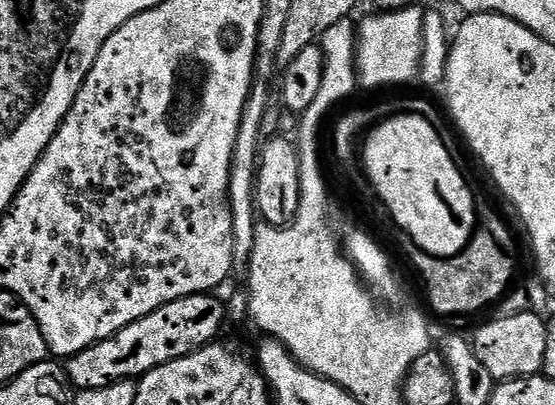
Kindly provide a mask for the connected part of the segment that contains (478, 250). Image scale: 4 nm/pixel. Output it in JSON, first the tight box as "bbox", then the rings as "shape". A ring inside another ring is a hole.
{"bbox":[410,233,510,317],"shape":[[[476,233],[451,264],[444,264],[447,266],[443,271],[437,270],[438,258],[429,255],[425,250],[412,248],[410,252],[411,261],[427,288],[427,301],[431,304],[432,311],[443,317],[463,317],[466,313],[479,313],[482,309],[489,308],[494,301],[503,301],[508,296],[503,285],[506,285],[510,276],[510,262],[504,258],[502,243],[497,241],[494,233]]]}

